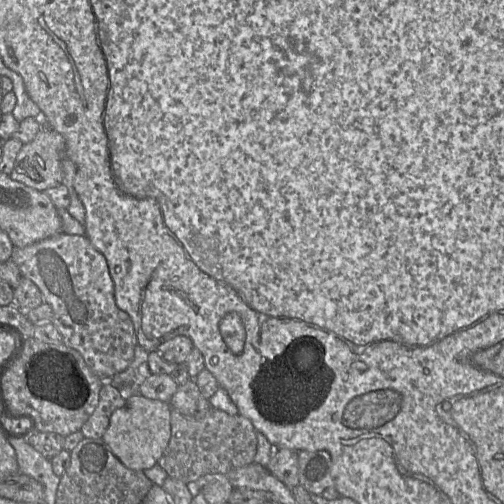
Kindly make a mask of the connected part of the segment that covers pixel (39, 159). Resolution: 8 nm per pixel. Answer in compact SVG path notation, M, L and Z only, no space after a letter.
M43 127L36 137L19 151L10 177L39 191L62 183L65 139L57 131Z

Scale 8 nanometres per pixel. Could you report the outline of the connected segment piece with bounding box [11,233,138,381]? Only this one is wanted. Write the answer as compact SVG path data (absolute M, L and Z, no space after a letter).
M59 233L26 247L15 247L12 252L11 260L19 268L22 278L27 278L31 280L33 283L35 283L43 295L44 303L47 303L51 306L53 310L53 324L61 333L63 343L66 346L78 351L83 357L87 366L95 375L97 375L101 380L110 381L110 379L113 376L123 372L130 366L134 358L135 346L138 344L138 338L135 334L133 322L130 316L117 306L114 295L114 282L110 275L107 261L103 256L103 254L93 246L93 244L88 239L88 237L86 237L86 235L81 236L81 235Z

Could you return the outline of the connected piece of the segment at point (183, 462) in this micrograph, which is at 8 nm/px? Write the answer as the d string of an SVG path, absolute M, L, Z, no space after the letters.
M171 408L171 437L157 462L168 476L185 484L206 474L227 474L232 469L254 463L257 453L257 430L246 417L211 409L201 418L187 417Z

